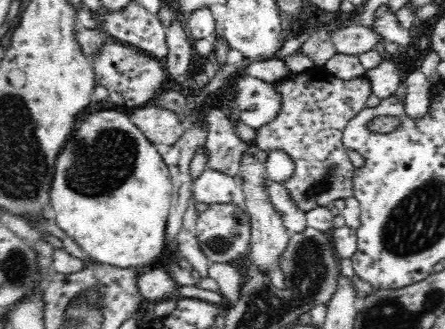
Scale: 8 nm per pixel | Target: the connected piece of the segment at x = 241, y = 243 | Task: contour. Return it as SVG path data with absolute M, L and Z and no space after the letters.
M237 203L210 204L207 210L200 212L197 220L196 235L200 247L210 262L236 263L237 258L247 255L251 246L251 218L249 213Z

